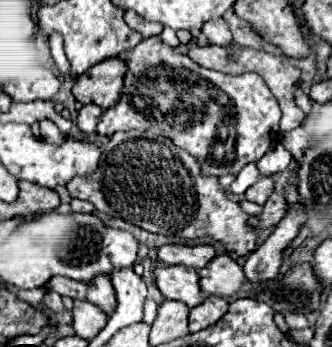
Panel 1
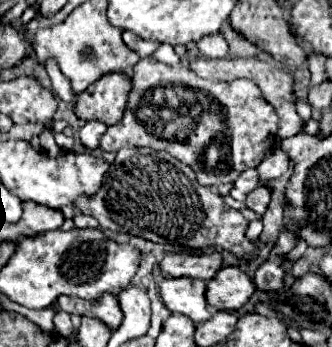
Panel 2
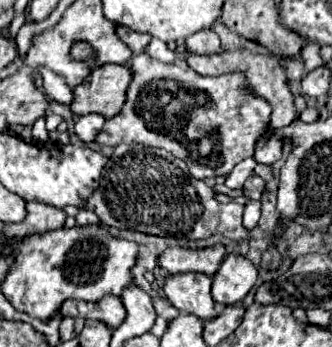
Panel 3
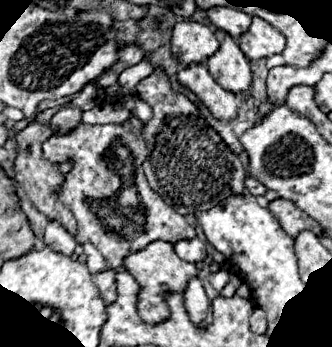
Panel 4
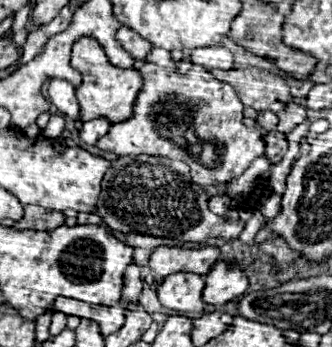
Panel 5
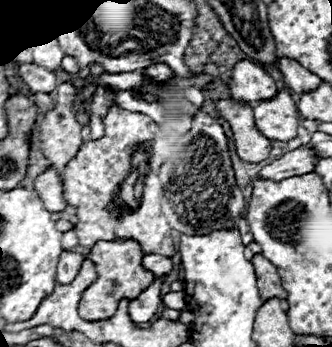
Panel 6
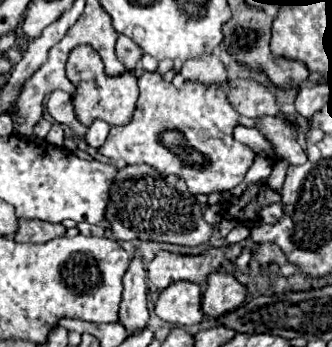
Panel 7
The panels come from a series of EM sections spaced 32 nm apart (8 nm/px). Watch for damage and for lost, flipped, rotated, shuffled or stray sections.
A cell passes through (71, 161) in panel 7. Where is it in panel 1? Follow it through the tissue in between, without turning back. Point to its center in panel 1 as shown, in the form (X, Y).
(50, 166)

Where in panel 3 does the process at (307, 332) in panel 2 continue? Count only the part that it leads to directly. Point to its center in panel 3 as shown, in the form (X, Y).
(316, 317)

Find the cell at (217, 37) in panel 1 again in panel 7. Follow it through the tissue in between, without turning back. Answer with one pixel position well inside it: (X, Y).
(210, 71)

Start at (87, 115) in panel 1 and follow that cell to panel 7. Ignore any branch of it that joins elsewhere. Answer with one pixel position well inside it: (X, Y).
(96, 136)

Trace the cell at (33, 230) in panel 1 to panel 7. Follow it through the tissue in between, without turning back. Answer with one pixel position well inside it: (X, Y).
(33, 287)

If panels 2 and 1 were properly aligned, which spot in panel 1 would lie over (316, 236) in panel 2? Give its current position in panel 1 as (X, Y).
(318, 225)

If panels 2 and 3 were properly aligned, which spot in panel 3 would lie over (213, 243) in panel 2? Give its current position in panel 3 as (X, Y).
(214, 234)

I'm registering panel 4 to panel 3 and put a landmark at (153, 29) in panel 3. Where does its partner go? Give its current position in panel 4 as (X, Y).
(84, 280)

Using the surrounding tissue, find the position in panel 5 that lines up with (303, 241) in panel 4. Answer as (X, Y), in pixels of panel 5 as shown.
(15, 208)

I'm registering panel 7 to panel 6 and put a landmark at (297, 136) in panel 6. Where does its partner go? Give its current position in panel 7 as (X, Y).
(157, 315)

